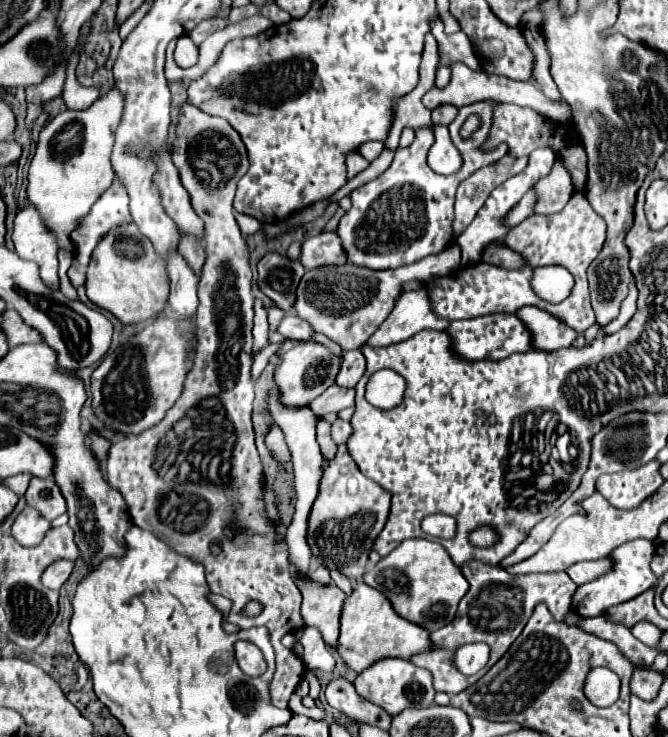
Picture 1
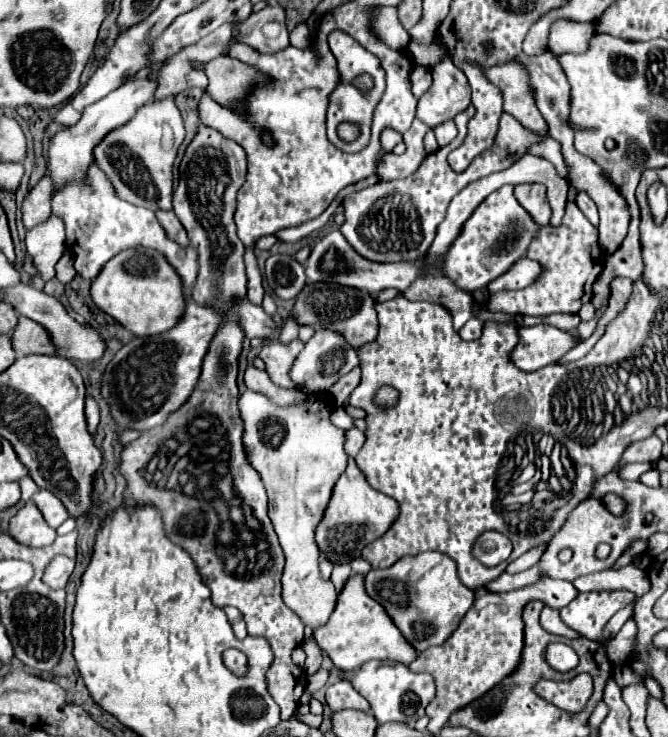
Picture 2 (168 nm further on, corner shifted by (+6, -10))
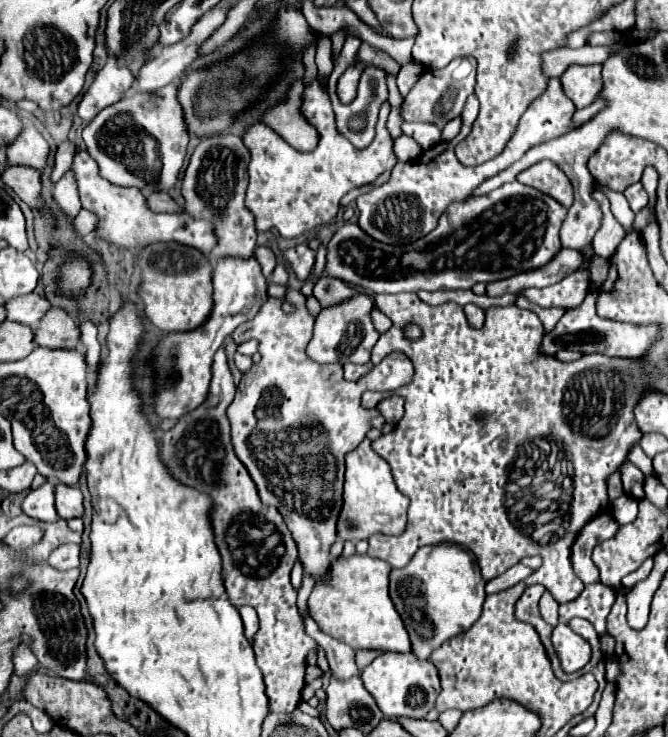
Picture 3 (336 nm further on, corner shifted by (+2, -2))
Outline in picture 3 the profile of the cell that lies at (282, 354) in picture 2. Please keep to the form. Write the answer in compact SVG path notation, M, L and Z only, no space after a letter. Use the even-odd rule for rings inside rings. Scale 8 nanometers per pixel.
M289 291L289 295L283 297L283 301L285 301L285 299L289 299L289 303L295 305L295 311L293 311L293 313L283 313L283 311L281 311L281 301L269 297L269 299L265 301L265 305L261 307L261 311L259 311L251 321L247 321L247 323L243 323L241 327L237 327L235 333L231 335L237 344L249 341L249 339L257 339L257 341L259 341L261 361L259 361L259 365L255 365L251 371L247 371L247 373L243 375L243 379L241 379L241 383L239 383L239 387L237 387L237 395L235 395L233 403L231 403L229 409L227 409L227 417L229 417L229 421L231 421L231 437L233 437L235 453L237 453L237 457L241 459L241 463L247 467L247 471L251 473L251 477L253 477L257 489L259 489L261 501L263 501L265 505L275 507L275 509L283 515L283 519L285 519L285 523L287 523L287 527L289 527L289 531L291 531L295 543L297 543L297 549L299 549L297 561L301 563L303 573L305 573L305 575L311 575L315 583L323 583L323 581L327 581L327 575L329 575L329 569L331 569L329 547L331 547L331 545L335 543L335 539L337 539L337 535L335 535L335 521L337 521L337 515L339 515L341 503L343 503L341 493L343 493L345 455L347 455L349 451L353 451L353 449L365 439L365 431L371 429L371 423L369 423L369 421L375 417L375 409L365 409L365 407L361 405L361 393L363 393L365 389L391 391L391 389L397 389L397 387L407 385L407 383L411 381L411 377L413 377L413 363L411 363L403 353L391 353L391 355L387 355L379 365L375 365L363 379L359 379L357 383L349 383L349 381L343 379L343 367L341 367L339 363L335 363L335 365L319 365L319 363L311 361L311 359L305 355L305 347L307 347L307 343L309 343L309 339L311 339L311 335L313 335L313 321L315 321L315 317L309 315L309 311L307 311L307 307L305 307L305 297L303 297L299 291ZM285 407L293 407L293 413L285 413Z

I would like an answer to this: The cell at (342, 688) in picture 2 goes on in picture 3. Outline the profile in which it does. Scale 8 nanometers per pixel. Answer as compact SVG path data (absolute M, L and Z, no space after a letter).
M305 617L305 633L325 649L329 669L335 679L351 679L355 675L361 675L361 669L355 665L355 659L353 659L355 651L345 643L321 633L311 617Z

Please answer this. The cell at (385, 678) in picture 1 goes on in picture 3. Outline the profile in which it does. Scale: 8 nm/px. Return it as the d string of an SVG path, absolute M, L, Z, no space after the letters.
M381 653L373 659L371 665L367 665L361 673L361 681L365 689L375 697L379 709L385 717L411 717L411 719L423 719L433 707L435 699L441 691L439 685L439 673L433 663L415 659L413 653L401 655L401 653Z

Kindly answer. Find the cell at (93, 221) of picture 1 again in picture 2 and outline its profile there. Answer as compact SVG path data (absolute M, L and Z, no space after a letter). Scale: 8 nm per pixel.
M95 163L89 165L89 169L85 171L85 179L81 183L71 181L59 187L59 191L55 191L53 211L61 219L65 219L67 249L73 251L73 255L77 257L75 269L85 279L95 279L105 267L105 263L111 257L119 255L121 251L143 245L143 247L153 247L157 251L163 251L163 255L167 255L167 261L175 267L175 271L183 275L187 297L191 297L191 285L195 283L197 269L199 269L197 249L193 245L181 247L175 241L171 241L151 209L137 207L119 199L115 195L115 189L107 183L107 177L103 175L103 171L99 171L99 167L95 167Z

